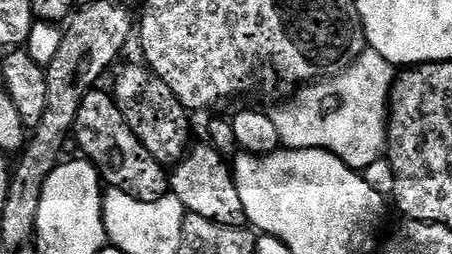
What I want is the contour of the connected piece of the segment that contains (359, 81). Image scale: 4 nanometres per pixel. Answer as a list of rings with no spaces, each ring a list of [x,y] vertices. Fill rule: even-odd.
[[[364,49],[346,71],[308,83],[292,103],[273,112],[284,148],[292,151],[321,149],[337,156],[354,171],[362,172],[373,161],[384,158],[387,149],[389,92],[396,68],[381,53]]]

